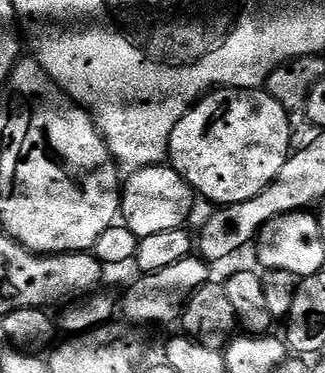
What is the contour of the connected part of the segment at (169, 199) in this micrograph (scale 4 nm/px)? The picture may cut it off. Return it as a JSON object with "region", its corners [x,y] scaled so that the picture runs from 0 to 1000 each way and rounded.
{"region":[[[529,445],[446,448],[434,458],[406,461],[382,483],[366,576],[378,603],[403,614],[425,641],[437,641],[477,625],[514,625],[514,614],[569,609],[594,566],[594,534],[594,504]]]}

